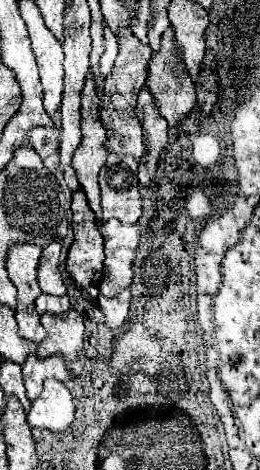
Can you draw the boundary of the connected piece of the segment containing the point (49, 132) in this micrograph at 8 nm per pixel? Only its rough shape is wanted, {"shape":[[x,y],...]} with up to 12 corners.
{"shape":[[58,121],[26,137],[42,159],[58,153]]}

